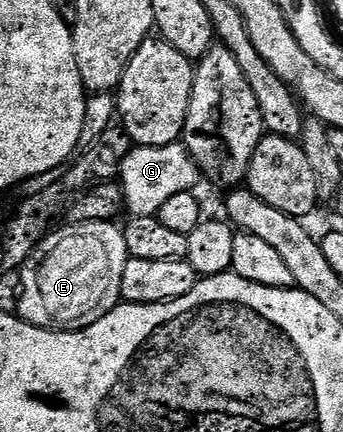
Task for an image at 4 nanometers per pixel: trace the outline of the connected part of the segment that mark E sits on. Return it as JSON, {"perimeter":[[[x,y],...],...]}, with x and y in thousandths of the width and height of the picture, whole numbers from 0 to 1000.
{"perimeter":[[[230,514],[192,519],[181,542],[149,537],[111,569],[96,600],[61,627],[64,683],[50,713],[55,736],[99,755],[131,755],[140,764],[190,769],[239,764],[248,755],[280,750],[315,722],[347,706],[356,688],[356,641],[373,604],[367,567],[353,530],[329,514]]]}

